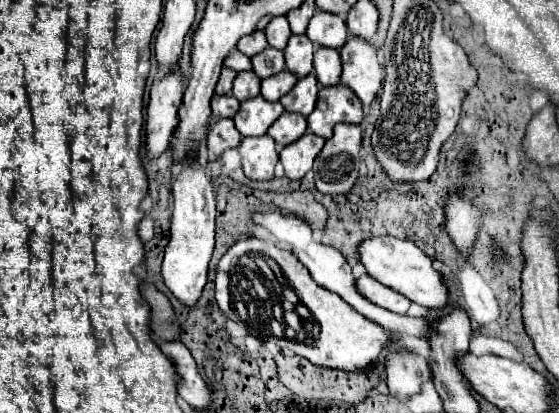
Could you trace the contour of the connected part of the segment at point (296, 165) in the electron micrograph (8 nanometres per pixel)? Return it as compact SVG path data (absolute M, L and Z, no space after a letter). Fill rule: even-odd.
M305 133L301 139L297 139L293 145L287 145L281 149L279 159L285 167L285 175L289 179L301 179L311 167L319 151L323 149L325 139L313 133Z

